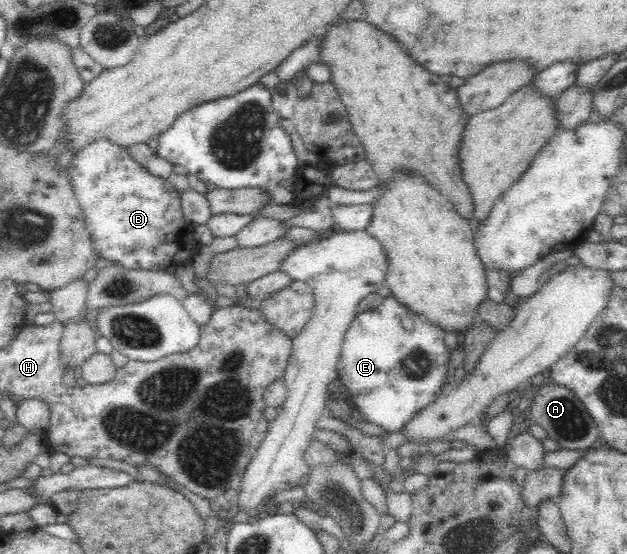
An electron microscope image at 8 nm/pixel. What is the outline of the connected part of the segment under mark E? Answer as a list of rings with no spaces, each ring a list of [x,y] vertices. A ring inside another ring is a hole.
[[[394,296],[385,297],[376,309],[360,313],[353,319],[344,336],[337,361],[337,375],[347,389],[350,402],[354,402],[354,408],[366,418],[366,422],[380,426],[387,433],[400,432],[406,422],[432,403],[434,396],[446,383],[448,359],[451,356],[444,344],[444,336],[444,330],[438,324],[428,322],[420,314],[410,311]]]

